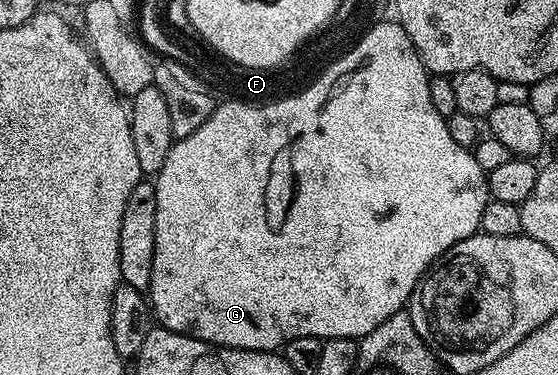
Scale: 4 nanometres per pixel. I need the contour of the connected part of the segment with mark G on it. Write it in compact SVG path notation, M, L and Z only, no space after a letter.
M399 22L378 25L375 23L369 34L369 41L363 43L362 48L353 57L344 59L337 67L332 68L332 72L328 71L328 76L324 76L324 80L320 80L320 84L316 84L316 88L312 88L304 98L288 100L285 104L276 104L276 108L244 108L244 104L228 104L228 108L220 108L220 112L216 112L216 116L206 118L206 122L202 122L202 126L198 126L198 130L194 130L194 134L176 140L169 153L166 154L166 162L163 163L160 172L154 176L157 192L157 233L154 237L153 273L150 276L146 295L150 301L152 315L158 321L159 327L168 328L171 332L181 332L184 336L192 336L207 344L219 344L221 348L276 352L283 349L288 341L303 336L316 336L322 341L337 340L338 338L356 340L370 334L370 330L382 326L382 322L386 322L386 318L390 318L390 314L401 311L407 305L408 299L412 297L414 286L421 280L425 272L458 242L480 232L482 210L486 210L490 199L488 177L478 166L475 155L469 149L458 146L458 142L454 142L454 137L448 129L447 119L434 110L434 102L430 99L429 79L430 73L424 67L424 63L420 61L416 47L410 42L404 27Z

